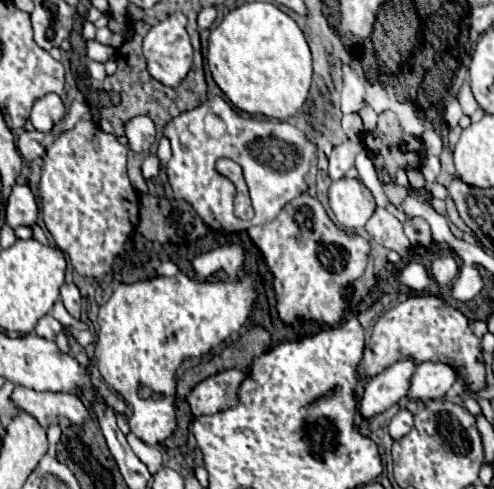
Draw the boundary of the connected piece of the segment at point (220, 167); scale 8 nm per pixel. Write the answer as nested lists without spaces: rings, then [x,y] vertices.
[[[218,160],[216,162],[216,172],[220,172],[226,178],[230,178],[232,184],[236,186],[236,192],[238,192],[238,186],[246,186],[240,166],[236,162],[232,162],[232,160]]]

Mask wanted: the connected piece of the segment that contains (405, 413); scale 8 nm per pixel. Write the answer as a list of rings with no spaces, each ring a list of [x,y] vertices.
[[[402,408],[402,410],[390,420],[388,430],[390,430],[390,436],[392,436],[394,440],[398,440],[398,438],[402,438],[404,434],[408,434],[408,432],[412,430],[412,426],[414,426],[414,422],[412,422],[410,410]]]

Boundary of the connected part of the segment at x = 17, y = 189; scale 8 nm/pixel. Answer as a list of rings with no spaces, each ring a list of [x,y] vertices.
[[[14,186],[6,204],[6,222],[16,226],[32,226],[36,222],[38,206],[28,186]]]

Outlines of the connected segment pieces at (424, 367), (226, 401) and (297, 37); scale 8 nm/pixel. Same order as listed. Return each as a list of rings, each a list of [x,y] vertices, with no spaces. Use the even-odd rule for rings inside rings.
[[[440,362],[418,364],[410,382],[408,396],[414,400],[442,398],[450,390],[450,386],[456,382],[456,378],[458,378],[456,368],[448,364],[440,364]]]
[[[230,368],[224,372],[218,372],[214,376],[208,376],[206,380],[198,382],[192,392],[186,396],[186,402],[192,408],[194,416],[202,414],[216,414],[220,410],[226,410],[238,402],[236,392],[240,382],[244,380],[244,372]]]
[[[246,2],[230,10],[208,36],[208,66],[214,82],[240,110],[286,120],[306,102],[312,62],[298,24],[270,2]]]

